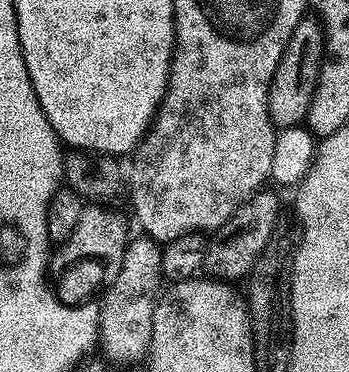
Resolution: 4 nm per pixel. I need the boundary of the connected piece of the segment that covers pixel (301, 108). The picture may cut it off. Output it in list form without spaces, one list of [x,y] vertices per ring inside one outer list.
[[[306,17],[295,25],[291,41],[283,49],[283,57],[275,69],[275,77],[269,90],[269,116],[278,129],[304,124],[309,118],[311,101],[319,81],[321,63],[325,60],[325,29],[320,18]]]

